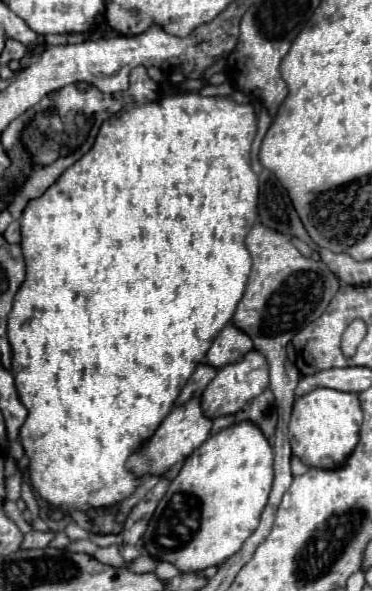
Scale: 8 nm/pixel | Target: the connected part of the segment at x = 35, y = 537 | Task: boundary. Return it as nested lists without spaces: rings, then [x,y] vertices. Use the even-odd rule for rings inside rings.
[[[28,531],[22,539],[20,549],[38,549],[38,547],[46,547],[50,543],[50,539],[54,537],[52,531],[48,533],[40,533],[40,531]]]

